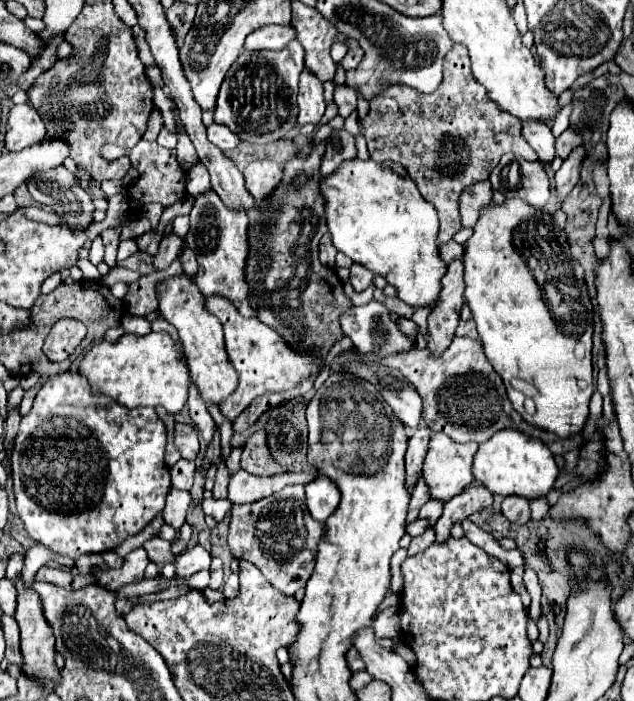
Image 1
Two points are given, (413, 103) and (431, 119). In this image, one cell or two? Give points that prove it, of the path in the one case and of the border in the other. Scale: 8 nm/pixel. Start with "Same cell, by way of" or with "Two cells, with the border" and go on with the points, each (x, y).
Same cell, by way of (424, 105)

